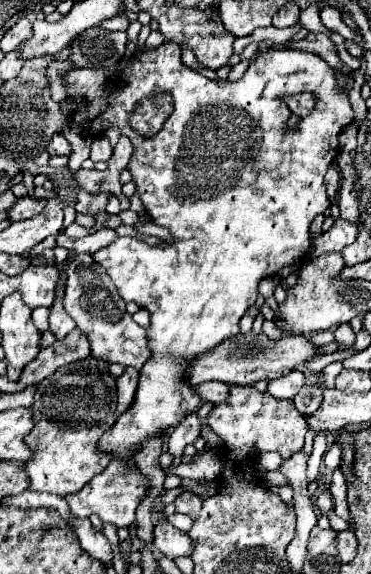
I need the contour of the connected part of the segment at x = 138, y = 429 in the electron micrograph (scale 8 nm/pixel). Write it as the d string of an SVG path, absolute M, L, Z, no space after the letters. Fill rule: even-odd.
M162 42L158 48L144 48L138 56L128 56L120 76L116 76L116 66L72 68L64 74L64 84L68 88L68 98L76 104L72 126L86 130L90 136L100 136L108 128L118 128L126 138L130 138L134 154L126 168L132 174L138 196L146 212L154 218L154 224L168 228L174 236L174 244L162 242L160 246L148 246L136 238L118 238L110 246L92 254L92 258L112 278L122 300L136 302L146 308L152 318L152 324L146 330L152 358L140 372L136 398L130 410L120 414L118 422L102 436L102 450L124 462L132 462L132 454L138 450L142 440L152 438L152 434L162 434L200 406L200 398L194 394L194 388L182 382L186 362L190 362L194 354L210 350L218 346L218 342L238 334L240 318L258 298L258 282L266 276L278 274L280 268L302 260L310 250L310 224L330 206L324 174L330 162L340 154L338 136L354 120L354 110L348 94L342 92L334 70L320 56L302 50L262 52L252 58L240 80L228 82L208 80L196 70L190 70L180 60L180 46L174 42ZM154 92L172 94L174 112L158 136L150 140L138 138L134 130L130 130L126 118L138 100ZM300 92L312 92L316 96L316 106L306 118L300 118L300 122L292 126L288 124L290 110L282 98L284 94L290 96Z

